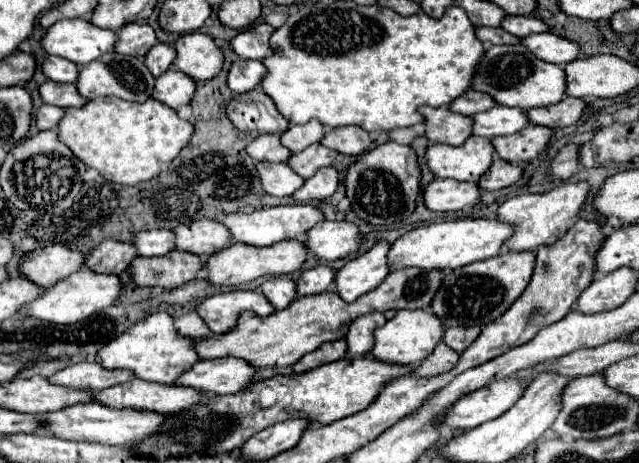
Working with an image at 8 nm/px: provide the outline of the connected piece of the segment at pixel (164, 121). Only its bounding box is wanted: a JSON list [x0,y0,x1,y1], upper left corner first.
[57,96,195,186]

